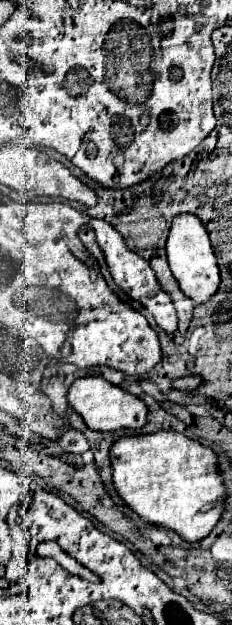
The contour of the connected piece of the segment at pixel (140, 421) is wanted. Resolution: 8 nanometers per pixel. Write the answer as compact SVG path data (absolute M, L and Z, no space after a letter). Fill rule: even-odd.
M80 377L70 385L68 391L68 405L84 419L90 429L98 431L116 431L122 427L140 429L146 423L146 405L136 397L120 387L104 381L102 377Z

